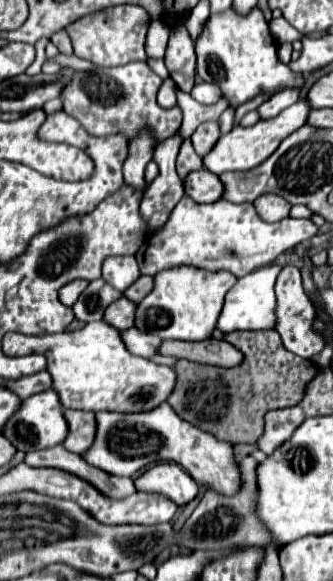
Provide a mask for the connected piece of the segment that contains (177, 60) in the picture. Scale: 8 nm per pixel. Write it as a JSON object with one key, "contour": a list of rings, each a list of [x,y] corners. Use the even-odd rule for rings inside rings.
{"contour":[[[186,26],[172,30],[164,62],[178,88],[182,92],[190,92],[196,76],[196,54]]]}

